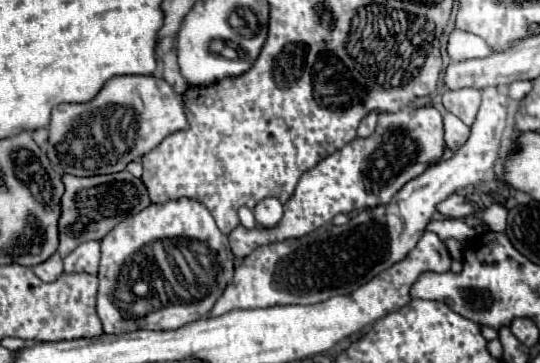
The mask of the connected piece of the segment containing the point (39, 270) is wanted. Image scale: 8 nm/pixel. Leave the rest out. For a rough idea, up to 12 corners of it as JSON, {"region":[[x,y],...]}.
{"region":[[53,253],[47,261],[33,265],[43,281],[55,281],[63,271],[63,259]]}

